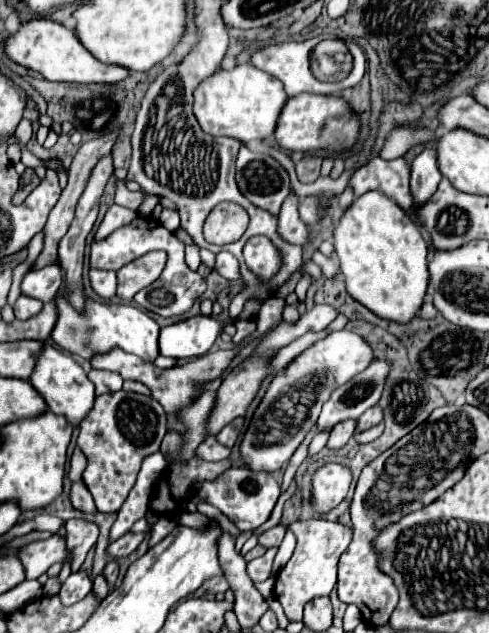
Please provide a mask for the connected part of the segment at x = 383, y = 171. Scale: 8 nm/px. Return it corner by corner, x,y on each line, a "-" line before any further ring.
373,157
367,165
359,167
349,179
349,187
353,189
355,199
359,199
367,191
381,191
403,209
407,209
407,183
409,167
401,157
393,161

